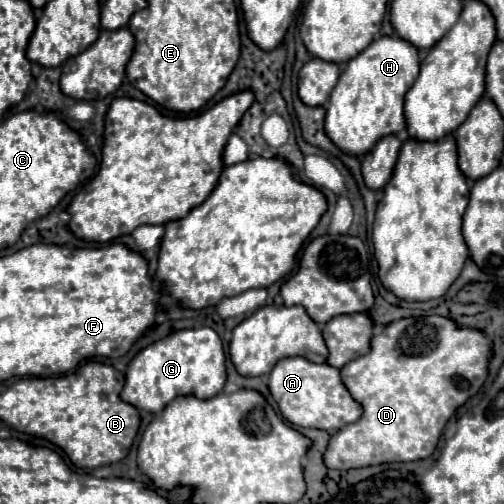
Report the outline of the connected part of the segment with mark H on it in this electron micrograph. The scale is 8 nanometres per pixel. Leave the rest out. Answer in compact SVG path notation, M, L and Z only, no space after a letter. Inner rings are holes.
M378 37L360 55L350 59L330 95L324 131L330 141L348 155L364 155L380 137L396 135L406 129L404 95L420 71L418 49L400 37Z

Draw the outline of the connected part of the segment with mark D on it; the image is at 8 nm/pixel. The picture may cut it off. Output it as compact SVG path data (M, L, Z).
M410 317L400 319L376 333L370 339L370 351L346 363L340 369L344 387L356 403L362 405L362 417L336 431L324 451L324 467L328 469L358 469L392 461L418 461L434 453L440 433L454 411L478 393L488 377L490 341L482 331L460 329L450 317Z

